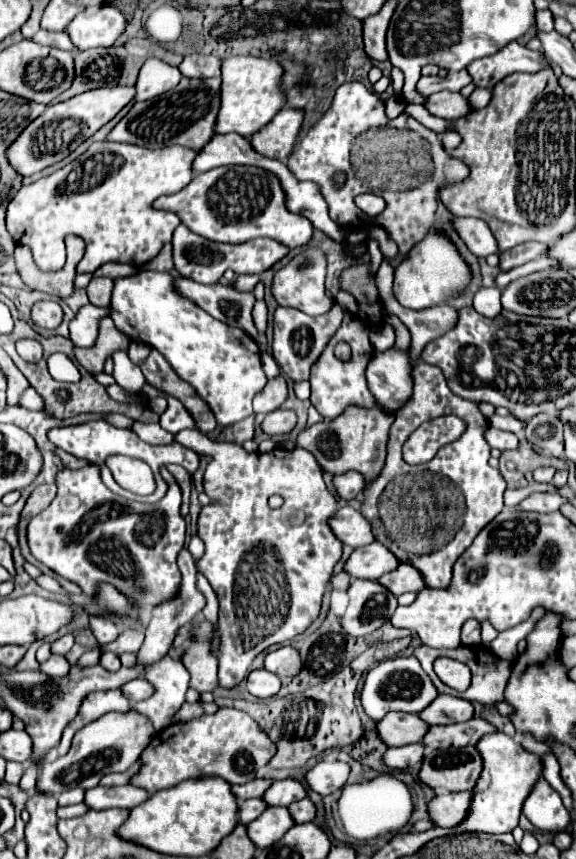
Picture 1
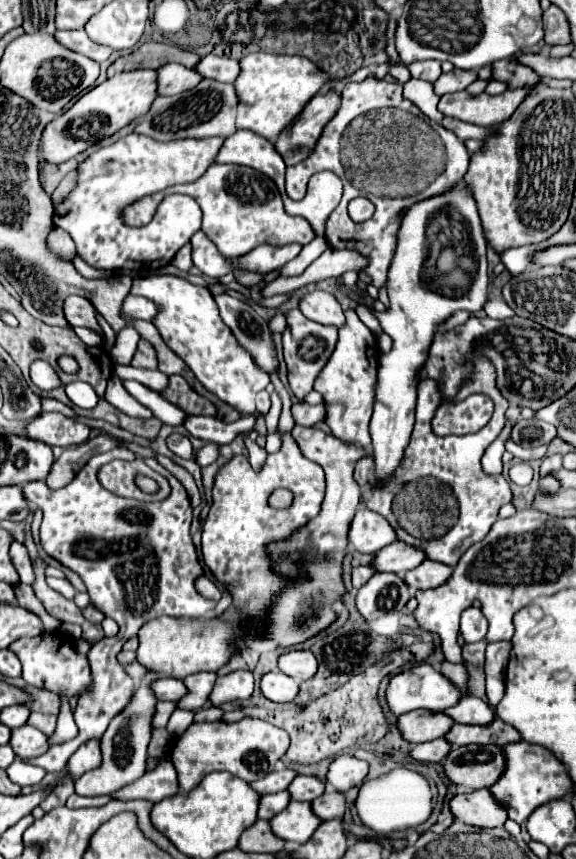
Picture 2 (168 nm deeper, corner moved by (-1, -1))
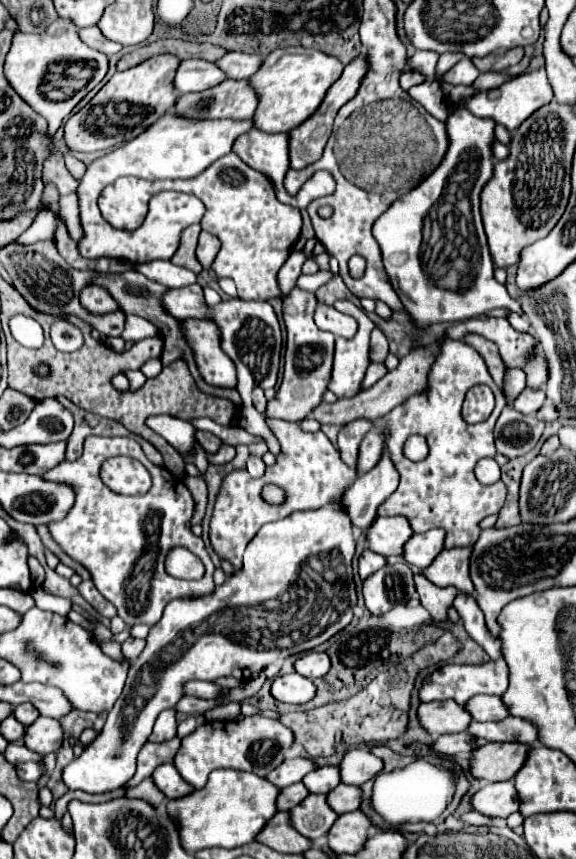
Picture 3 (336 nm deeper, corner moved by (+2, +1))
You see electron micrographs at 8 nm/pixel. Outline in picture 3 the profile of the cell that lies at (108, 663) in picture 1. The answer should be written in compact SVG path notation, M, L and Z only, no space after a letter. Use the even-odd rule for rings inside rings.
M126 639L124 643L122 643L122 655L128 659L128 661L134 661L140 653L142 653L142 649L144 649L144 639Z

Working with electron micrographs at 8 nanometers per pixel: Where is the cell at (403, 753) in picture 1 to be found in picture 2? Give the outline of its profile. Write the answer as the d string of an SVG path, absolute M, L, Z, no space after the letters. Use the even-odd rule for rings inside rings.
M439 737L439 739L427 741L427 743L413 745L411 755L413 755L413 759L417 759L417 761L439 763L439 761L445 759L445 755L447 755L449 751L451 751L451 743L449 743L445 737Z

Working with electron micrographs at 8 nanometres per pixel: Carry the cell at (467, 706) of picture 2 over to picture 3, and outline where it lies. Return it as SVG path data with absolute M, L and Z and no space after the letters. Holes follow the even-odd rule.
M478 695L464 703L464 709L470 713L474 721L502 721L506 715L506 709L502 705L500 697L490 695Z

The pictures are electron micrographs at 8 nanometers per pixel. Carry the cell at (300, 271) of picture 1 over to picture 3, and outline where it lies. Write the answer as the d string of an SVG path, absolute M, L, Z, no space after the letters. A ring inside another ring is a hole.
M320 303L314 311L314 321L322 331L330 331L336 337L354 337L356 333L356 321L350 315L340 313L338 309L334 309L332 305L324 305Z

